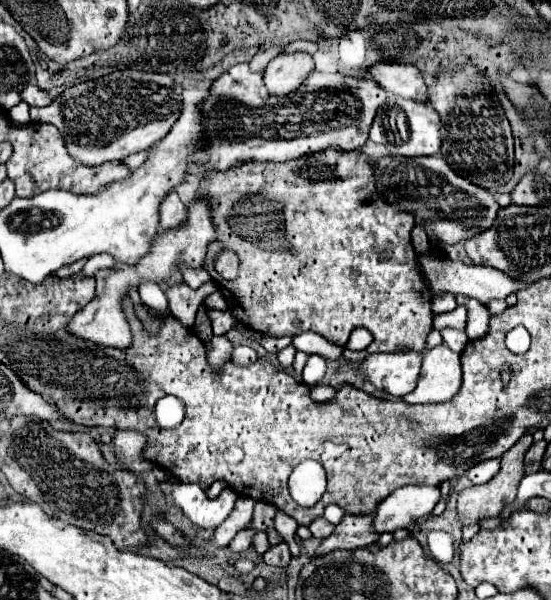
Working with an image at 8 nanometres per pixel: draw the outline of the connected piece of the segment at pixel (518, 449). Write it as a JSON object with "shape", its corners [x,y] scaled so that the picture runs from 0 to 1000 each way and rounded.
{"shape":[[[966,722],[947,725],[947,728],[911,758],[911,782],[907,782],[907,788],[904,788],[893,802],[886,802],[886,805],[878,805],[878,808],[857,808],[857,812],[849,812],[849,815],[842,815],[842,818],[831,822],[831,845],[828,845],[828,852],[831,852],[831,868],[835,868],[838,875],[860,875],[860,872],[868,872],[868,868],[875,868],[875,865],[904,862],[904,858],[911,855],[911,848],[933,835],[933,828],[936,828],[936,812],[940,812],[944,798],[951,795],[947,765],[951,765],[951,755],[958,752],[962,742],[966,742]]]}

